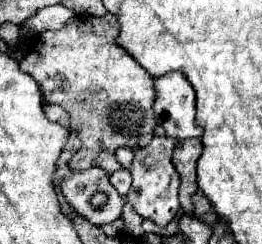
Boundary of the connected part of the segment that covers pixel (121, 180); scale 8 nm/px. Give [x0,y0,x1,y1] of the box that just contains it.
[111,170,131,198]

